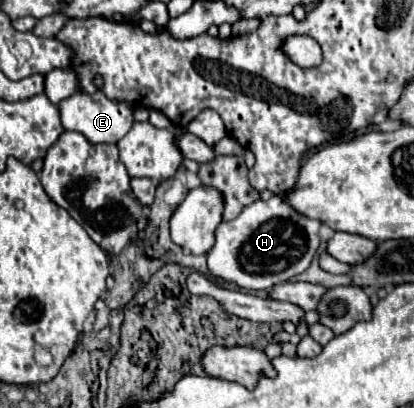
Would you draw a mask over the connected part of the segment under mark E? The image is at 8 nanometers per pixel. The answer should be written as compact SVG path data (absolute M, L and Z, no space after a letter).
M79 91L79 93L71 95L69 99L63 99L57 105L57 109L59 109L63 129L85 135L85 139L93 145L117 143L121 137L125 137L129 133L129 127L133 125L133 107L129 107L129 103L115 103L115 101L107 99L101 91L97 91L93 95L85 95Z

